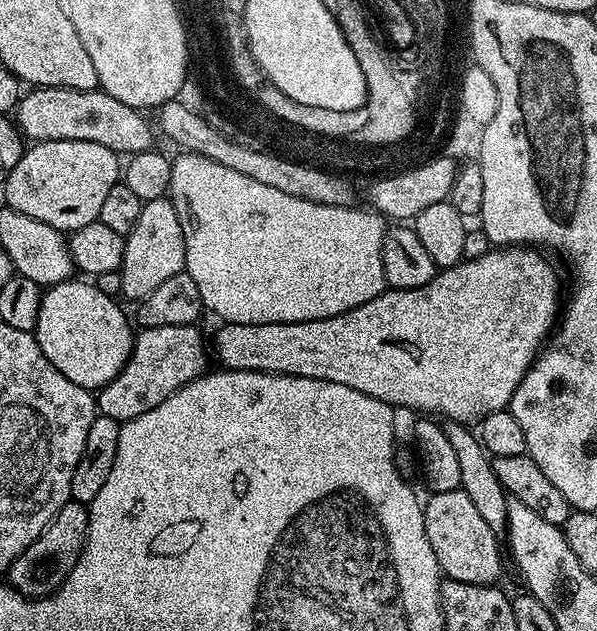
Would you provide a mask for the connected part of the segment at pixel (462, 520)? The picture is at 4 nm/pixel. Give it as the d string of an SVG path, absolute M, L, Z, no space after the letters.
M461 489L433 493L429 502L423 503L426 536L430 540L430 548L434 548L434 556L438 560L445 579L453 578L470 584L495 586L501 580L500 569L504 562L500 559L502 542L497 531L482 520L478 508L470 501L470 496Z

